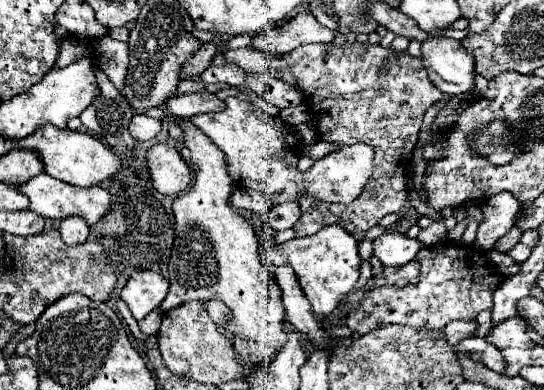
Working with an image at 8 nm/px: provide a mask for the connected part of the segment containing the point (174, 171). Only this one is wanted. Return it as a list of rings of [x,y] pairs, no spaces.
[[[156,144],[148,150],[152,184],[160,194],[180,194],[190,186],[190,168],[170,144]]]

